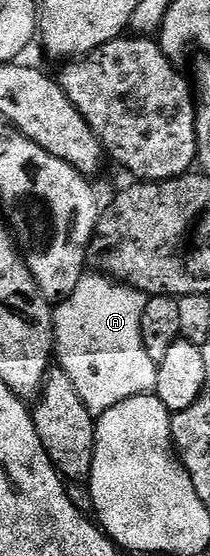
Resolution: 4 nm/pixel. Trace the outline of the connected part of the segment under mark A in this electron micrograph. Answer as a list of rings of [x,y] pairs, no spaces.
[[[81,277],[75,292],[56,303],[53,310],[53,337],[59,369],[69,377],[71,384],[75,384],[75,392],[79,392],[79,400],[83,400],[89,413],[99,416],[123,400],[150,393],[157,385],[157,362],[141,342],[141,317],[147,301],[146,295],[111,278],[89,277]]]

